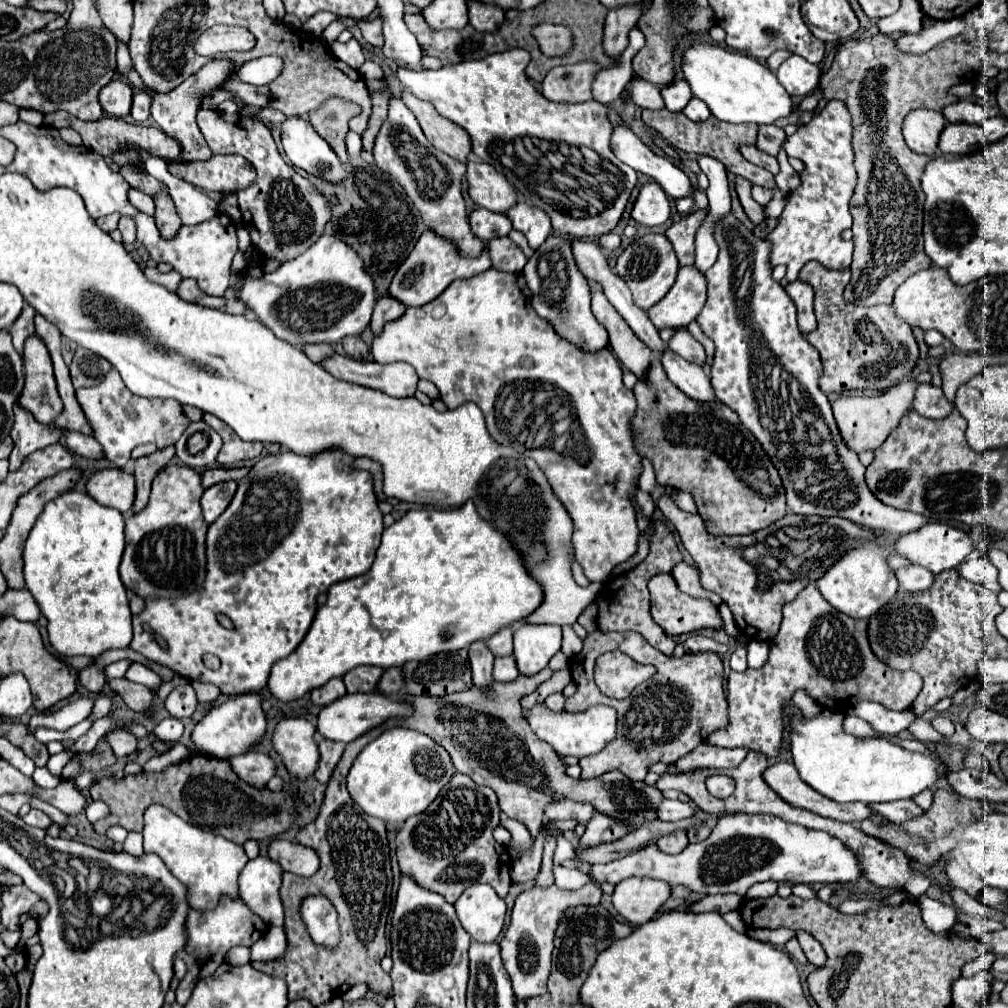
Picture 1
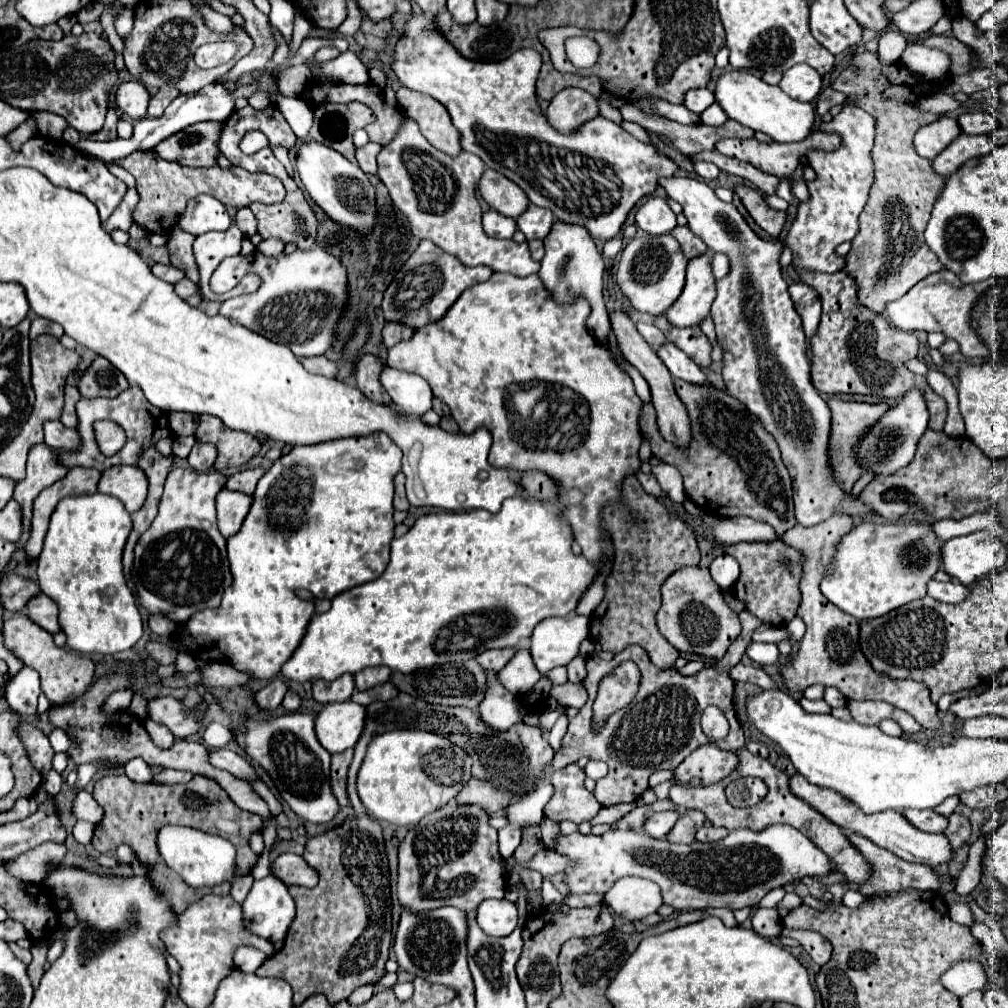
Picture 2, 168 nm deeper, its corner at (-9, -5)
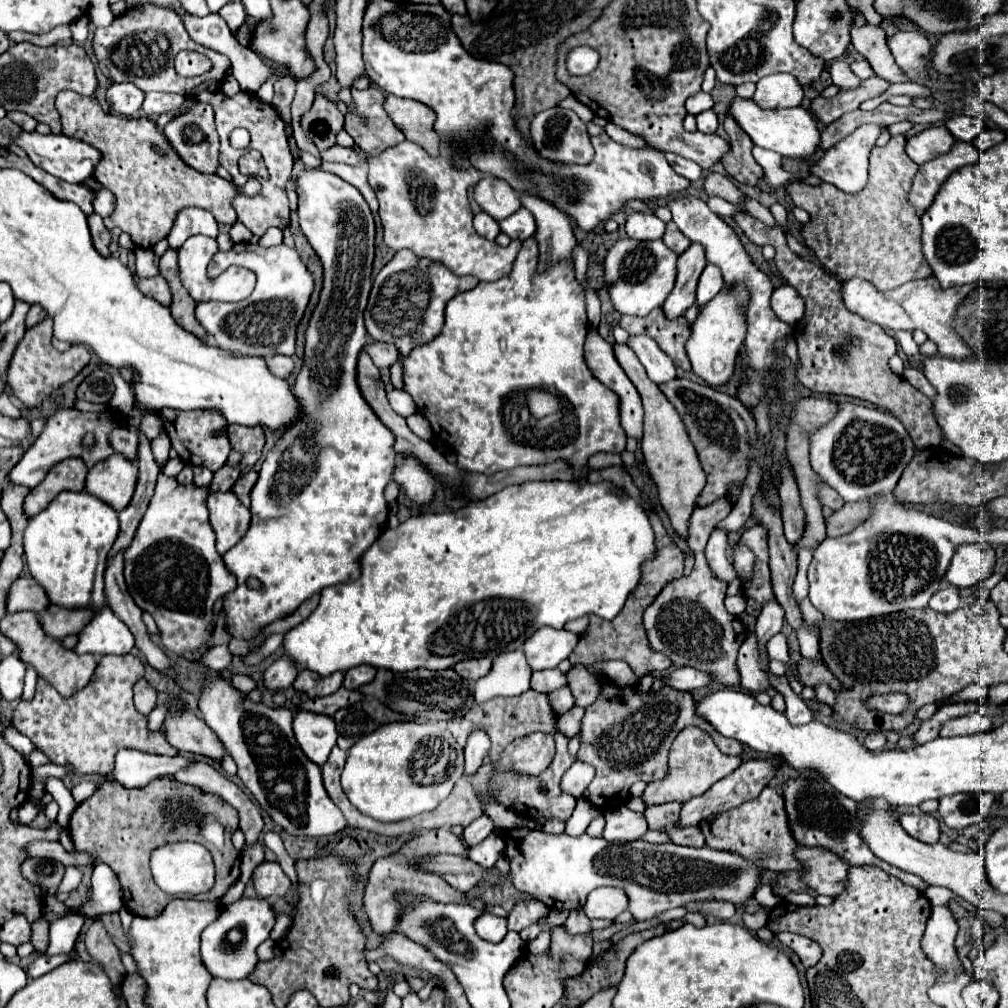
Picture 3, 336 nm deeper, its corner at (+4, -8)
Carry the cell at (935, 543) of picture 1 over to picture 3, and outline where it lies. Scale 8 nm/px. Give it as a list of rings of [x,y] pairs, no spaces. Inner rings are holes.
[[[988,542],[960,544],[950,560],[944,578],[956,588],[972,588],[992,574],[994,562],[996,552],[992,544]]]

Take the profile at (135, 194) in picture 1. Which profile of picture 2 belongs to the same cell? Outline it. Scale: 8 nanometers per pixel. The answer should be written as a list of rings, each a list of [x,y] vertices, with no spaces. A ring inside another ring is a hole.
[[[127,189],[125,199],[117,205],[115,213],[103,223],[103,227],[105,227],[107,231],[119,229],[127,232],[133,223],[131,215],[133,215],[133,211],[135,211],[135,207],[137,207],[137,201],[139,201],[137,189]]]

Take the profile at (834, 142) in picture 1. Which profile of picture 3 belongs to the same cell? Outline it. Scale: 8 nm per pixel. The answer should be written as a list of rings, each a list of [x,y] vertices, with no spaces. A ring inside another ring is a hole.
[[[862,124],[852,134],[848,134],[844,140],[840,140],[836,146],[824,152],[820,160],[816,160],[810,166],[810,174],[822,178],[828,184],[834,184],[838,190],[846,194],[860,194],[868,180],[868,154],[876,144],[876,138],[880,134],[880,128],[876,124]]]

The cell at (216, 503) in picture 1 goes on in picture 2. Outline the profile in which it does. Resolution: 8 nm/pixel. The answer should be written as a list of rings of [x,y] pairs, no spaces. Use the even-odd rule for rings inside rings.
[[[223,489],[217,495],[217,521],[219,521],[219,531],[225,539],[241,529],[243,517],[247,517],[249,509],[251,509],[249,495],[235,493],[229,489]]]

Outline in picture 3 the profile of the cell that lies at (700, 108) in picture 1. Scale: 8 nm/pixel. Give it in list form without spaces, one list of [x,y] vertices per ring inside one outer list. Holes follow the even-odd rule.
[[[714,110],[700,112],[700,114],[696,116],[696,122],[698,122],[698,130],[704,132],[704,134],[714,134],[716,128],[718,128],[718,118],[716,118]]]

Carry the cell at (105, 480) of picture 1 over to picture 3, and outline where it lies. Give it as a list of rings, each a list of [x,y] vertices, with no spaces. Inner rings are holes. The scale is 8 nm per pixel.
[[[114,454],[94,468],[86,476],[86,492],[110,504],[116,512],[122,512],[134,494],[138,468],[122,454]]]

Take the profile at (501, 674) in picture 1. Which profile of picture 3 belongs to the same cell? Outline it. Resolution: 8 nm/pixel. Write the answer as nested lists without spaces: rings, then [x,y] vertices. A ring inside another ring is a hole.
[[[522,650],[502,652],[494,658],[492,670],[474,686],[474,698],[486,702],[496,696],[520,696],[530,688],[532,670]]]

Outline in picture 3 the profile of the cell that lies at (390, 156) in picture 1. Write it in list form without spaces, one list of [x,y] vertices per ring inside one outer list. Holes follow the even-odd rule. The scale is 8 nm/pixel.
[[[402,142],[398,146],[384,150],[378,156],[370,156],[368,184],[372,186],[380,202],[378,214],[384,226],[384,242],[394,250],[408,248],[416,256],[438,260],[458,276],[470,274],[470,276],[476,276],[478,280],[498,280],[502,276],[508,276],[512,272],[512,264],[516,260],[516,254],[522,242],[512,240],[506,248],[502,248],[496,242],[490,242],[476,234],[472,226],[472,210],[468,204],[468,188],[476,184],[478,180],[480,180],[480,172],[474,170],[474,166],[458,168],[452,158],[444,158],[444,156],[432,158],[428,156],[426,150],[422,150],[414,142]]]

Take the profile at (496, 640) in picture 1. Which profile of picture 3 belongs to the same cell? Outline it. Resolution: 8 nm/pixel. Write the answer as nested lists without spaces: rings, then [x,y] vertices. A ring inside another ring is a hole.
[[[488,656],[462,660],[462,662],[458,662],[458,664],[454,666],[454,670],[456,670],[462,678],[472,680],[472,682],[476,682],[476,680],[482,678],[482,676],[486,676],[486,674],[490,672],[490,668],[492,668],[492,660],[490,660]]]

